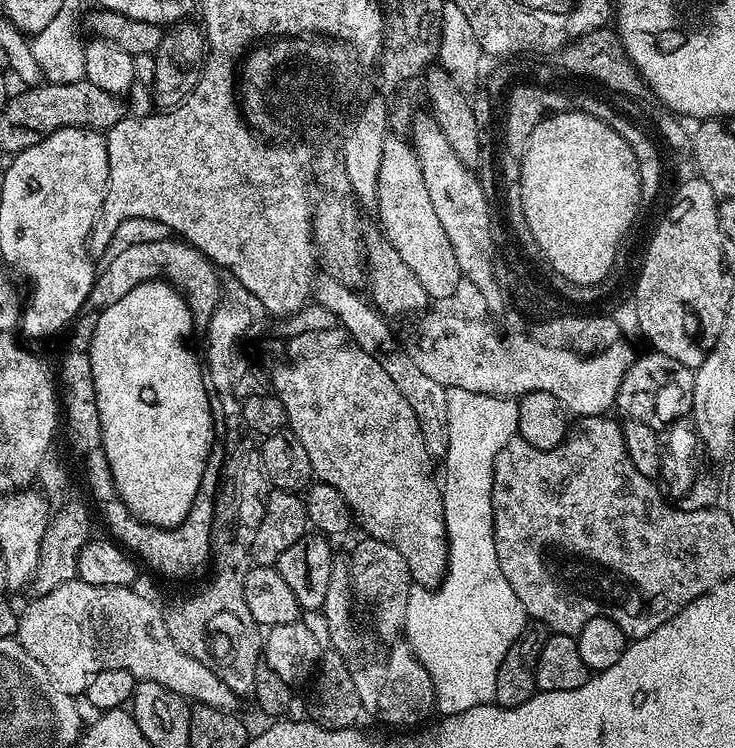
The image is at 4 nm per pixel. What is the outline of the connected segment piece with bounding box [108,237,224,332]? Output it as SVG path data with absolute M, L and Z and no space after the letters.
M169 237L156 240L156 242L128 246L113 258L108 267L112 272L133 272L143 280L155 280L157 277L162 277L180 291L185 300L192 296L188 309L192 315L198 312L198 321L193 323L193 327L200 332L207 331L214 312L224 299L224 284L220 282L219 271L203 252L178 238Z

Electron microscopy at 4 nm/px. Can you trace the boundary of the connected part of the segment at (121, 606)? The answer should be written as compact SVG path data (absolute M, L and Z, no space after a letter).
M79 578L66 582L50 594L31 601L25 612L19 613L20 630L18 643L25 648L42 666L46 666L46 674L50 674L50 682L62 690L62 694L70 697L83 696L87 693L94 674L102 674L102 670L130 670L137 681L153 680L170 690L174 690L189 702L214 706L223 712L236 712L238 697L230 686L226 686L209 668L202 666L194 658L186 655L170 638L168 627L164 624L164 612L152 600L147 600L135 587L111 588L110 586L90 586Z

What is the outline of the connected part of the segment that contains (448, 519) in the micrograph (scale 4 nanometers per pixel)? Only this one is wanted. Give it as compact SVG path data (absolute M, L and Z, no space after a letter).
M448 389L446 394L446 418L448 419L448 429L450 430L450 446L446 454L442 457L444 464L444 480L442 476L442 495L444 497L444 521L446 522L446 534L448 535L448 570L444 574L444 581L431 590L419 586L413 587L408 594L406 602L406 618L404 619L403 635L406 643L411 648L413 654L426 666L430 678L434 682L436 691L437 713L444 716L453 716L462 710L470 710L474 706L491 704L496 698L496 683L498 682L498 666L502 666L502 658L506 658L506 650L522 634L525 624L529 623L530 617L524 611L522 602L518 602L518 594L514 594L514 589L510 582L506 582L506 574L502 574L502 566L498 566L498 554L496 553L496 543L494 542L494 514L492 513L492 483L494 482L494 462L498 454L518 433L518 403L515 399L506 396L491 396L488 393L474 393L473 390Z

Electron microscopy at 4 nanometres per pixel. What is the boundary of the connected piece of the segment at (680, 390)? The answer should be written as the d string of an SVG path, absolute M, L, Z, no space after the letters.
M655 350L649 353L639 355L625 372L619 384L615 407L629 420L643 422L648 428L664 430L691 413L695 371L669 355Z

